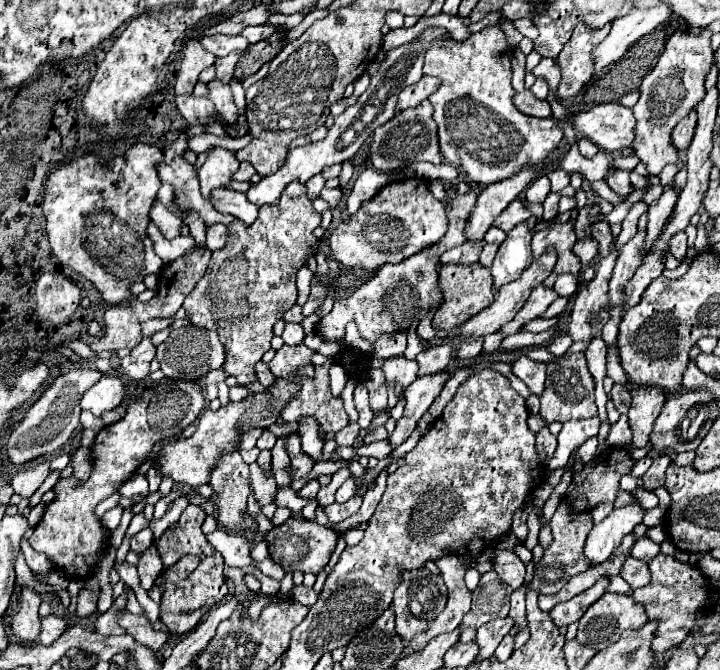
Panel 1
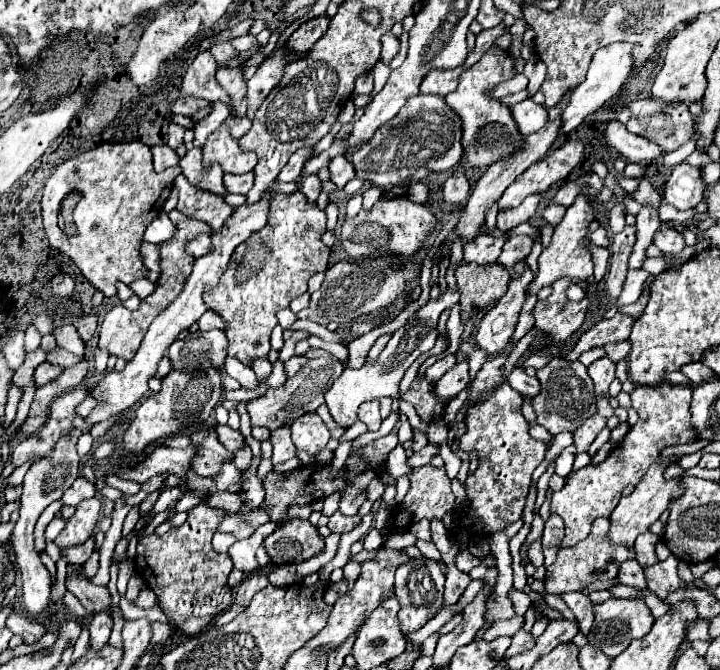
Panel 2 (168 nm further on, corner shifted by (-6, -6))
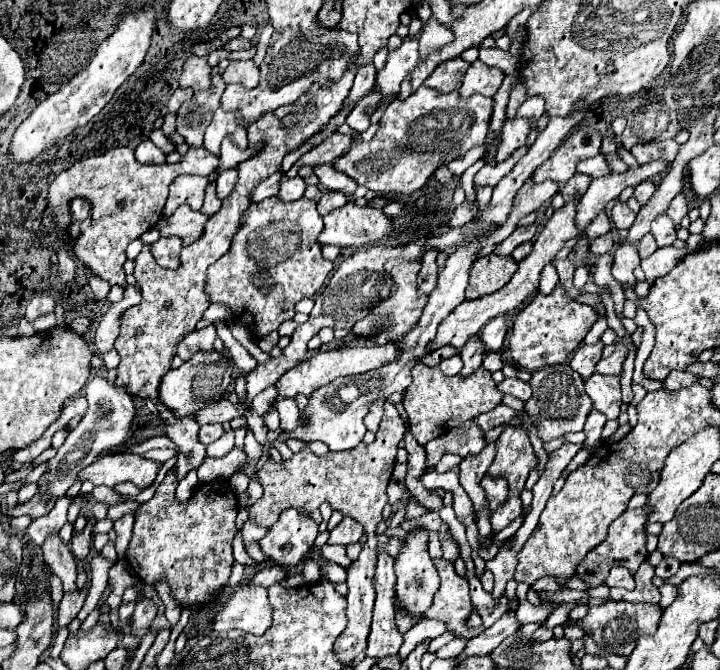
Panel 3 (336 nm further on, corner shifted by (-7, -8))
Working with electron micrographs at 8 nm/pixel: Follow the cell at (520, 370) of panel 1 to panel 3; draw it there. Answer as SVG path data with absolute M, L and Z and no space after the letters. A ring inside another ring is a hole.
M505 378L497 388L501 392L505 392L505 394L511 394L511 396L523 400L523 402L531 398L531 384L529 382L523 382L519 378Z

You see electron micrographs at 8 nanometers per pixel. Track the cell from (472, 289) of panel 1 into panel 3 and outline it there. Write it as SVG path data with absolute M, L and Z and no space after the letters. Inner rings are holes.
M485 256L473 262L469 272L469 286L467 286L467 300L481 298L483 294L493 294L503 288L513 272L517 270L517 262L511 256Z

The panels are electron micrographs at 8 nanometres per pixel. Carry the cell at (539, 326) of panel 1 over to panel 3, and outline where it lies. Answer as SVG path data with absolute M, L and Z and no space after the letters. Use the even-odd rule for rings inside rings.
M423 362L413 368L413 382L407 388L407 396L403 398L403 408L409 416L411 434L419 444L427 444L429 440L447 434L451 428L461 426L465 420L471 420L477 414L493 410L503 400L503 392L499 392L491 372L479 368L469 378L459 376L443 376L437 366L427 366Z

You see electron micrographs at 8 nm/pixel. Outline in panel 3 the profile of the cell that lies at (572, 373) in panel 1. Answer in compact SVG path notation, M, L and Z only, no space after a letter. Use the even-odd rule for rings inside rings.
M555 364L537 370L529 380L529 384L533 388L533 396L531 400L525 402L525 412L529 414L543 442L559 438L561 434L567 432L583 430L583 424L589 412L593 410L593 402L583 388L583 378L579 376L579 372L575 372L569 364Z

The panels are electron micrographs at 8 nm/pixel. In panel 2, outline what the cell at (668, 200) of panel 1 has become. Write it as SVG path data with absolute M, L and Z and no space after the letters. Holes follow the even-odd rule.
M682 162L670 174L670 180L664 188L664 202L674 204L678 210L688 210L704 200L704 190L702 166L690 166Z

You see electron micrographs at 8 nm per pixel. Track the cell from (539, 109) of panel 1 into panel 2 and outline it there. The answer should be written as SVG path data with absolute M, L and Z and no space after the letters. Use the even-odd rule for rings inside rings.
M530 98L524 100L524 102L518 102L510 108L512 116L514 116L514 122L518 126L518 132L522 136L528 136L536 130L540 130L546 122L548 122L548 114L546 114L546 108L544 106L538 106L534 104Z

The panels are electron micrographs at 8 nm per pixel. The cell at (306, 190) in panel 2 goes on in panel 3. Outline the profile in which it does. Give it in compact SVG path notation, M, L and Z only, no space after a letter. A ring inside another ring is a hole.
M283 176L281 178L281 190L279 190L279 198L281 200L287 200L287 202L295 202L299 198L303 198L303 192L305 192L307 184L301 176L295 176L295 178L287 178Z

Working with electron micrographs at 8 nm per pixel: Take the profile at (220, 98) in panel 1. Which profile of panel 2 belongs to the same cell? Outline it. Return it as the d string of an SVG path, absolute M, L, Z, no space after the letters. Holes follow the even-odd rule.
M220 68L216 72L216 80L230 94L232 106L238 116L246 114L246 80L242 68Z

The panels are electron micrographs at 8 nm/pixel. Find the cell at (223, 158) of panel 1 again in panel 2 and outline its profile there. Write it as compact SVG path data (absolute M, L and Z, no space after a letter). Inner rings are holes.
M222 124L216 132L208 136L208 142L202 148L202 156L206 164L220 162L222 170L232 174L244 174L254 170L256 166L256 154L242 150L238 140L232 138L230 128L226 124Z

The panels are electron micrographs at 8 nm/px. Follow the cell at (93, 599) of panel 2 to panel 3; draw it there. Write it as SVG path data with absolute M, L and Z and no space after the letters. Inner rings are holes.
M57 534L49 536L43 544L43 558L49 564L51 572L57 574L63 582L63 592L75 592L77 590L77 568L75 568L75 558L69 550L67 544L61 542Z

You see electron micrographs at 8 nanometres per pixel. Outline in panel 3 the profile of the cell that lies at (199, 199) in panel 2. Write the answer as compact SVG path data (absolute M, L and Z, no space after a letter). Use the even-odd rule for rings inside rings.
M179 206L175 210L175 214L161 220L157 224L157 228L161 230L161 236L179 236L179 238L183 238L183 242L187 246L187 244L193 244L195 240L199 240L203 236L207 220L209 220L209 216L203 214L201 210Z

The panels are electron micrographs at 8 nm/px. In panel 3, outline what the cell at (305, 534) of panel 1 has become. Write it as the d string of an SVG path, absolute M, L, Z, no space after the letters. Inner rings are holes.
M291 508L279 516L259 546L271 562L283 568L295 568L311 550L315 536L317 524L313 518Z

